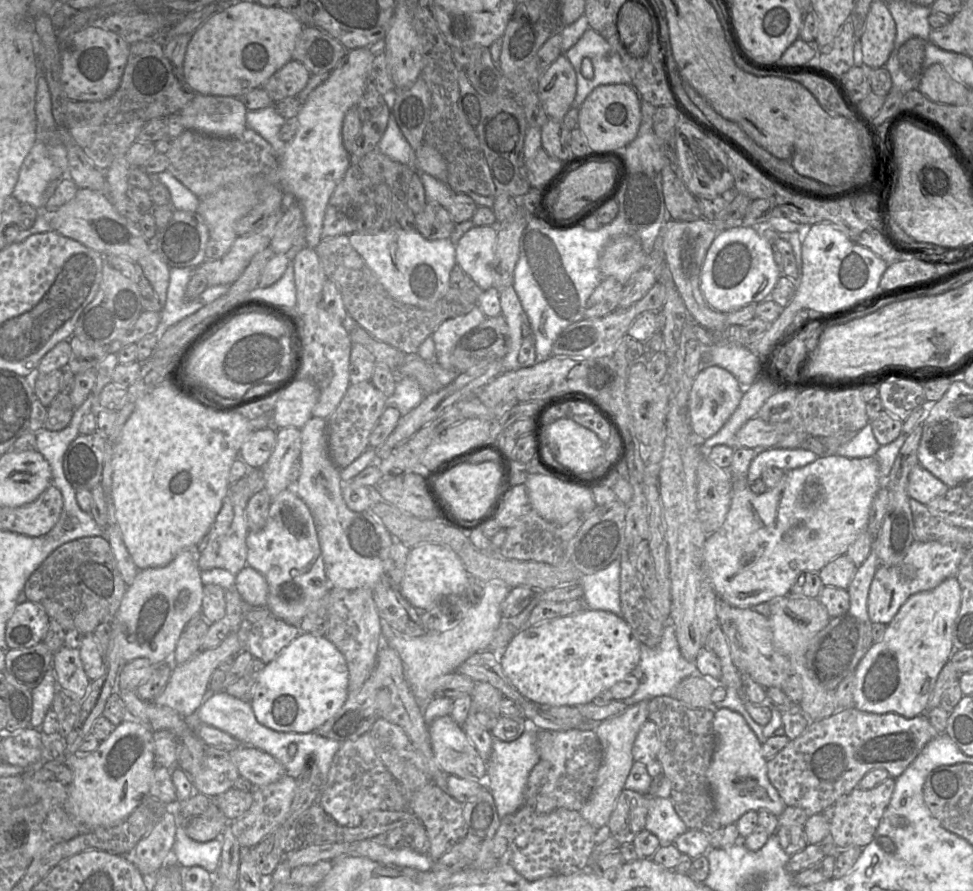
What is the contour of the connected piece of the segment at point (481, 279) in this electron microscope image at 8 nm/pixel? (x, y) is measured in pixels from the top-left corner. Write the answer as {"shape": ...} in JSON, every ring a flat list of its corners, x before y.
{"shape":[[474,226,456,244,456,263,486,291,493,287,492,262,498,230,492,226]]}

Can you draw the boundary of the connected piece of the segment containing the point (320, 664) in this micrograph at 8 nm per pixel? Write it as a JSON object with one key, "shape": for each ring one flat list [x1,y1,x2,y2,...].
{"shape":[[300,633,258,677,250,702,256,719,279,732,310,733,347,700,349,673,342,653,325,637]]}

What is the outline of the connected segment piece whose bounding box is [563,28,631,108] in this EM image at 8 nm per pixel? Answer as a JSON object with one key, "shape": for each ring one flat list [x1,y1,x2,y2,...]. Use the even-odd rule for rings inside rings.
{"shape":[[587,29,578,42,563,54,576,73,577,91,572,107,579,108,587,96,598,86,631,85,631,78,619,54,603,36,593,29],[585,58,592,62,594,70,592,79,586,79,581,73,581,64]]}

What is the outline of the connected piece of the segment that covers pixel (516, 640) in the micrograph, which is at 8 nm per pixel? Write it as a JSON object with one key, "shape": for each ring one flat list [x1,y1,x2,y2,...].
{"shape":[[586,607,536,625,527,624,511,639,500,664,526,699,552,706,579,706,632,674,640,650,641,643,622,616]]}

